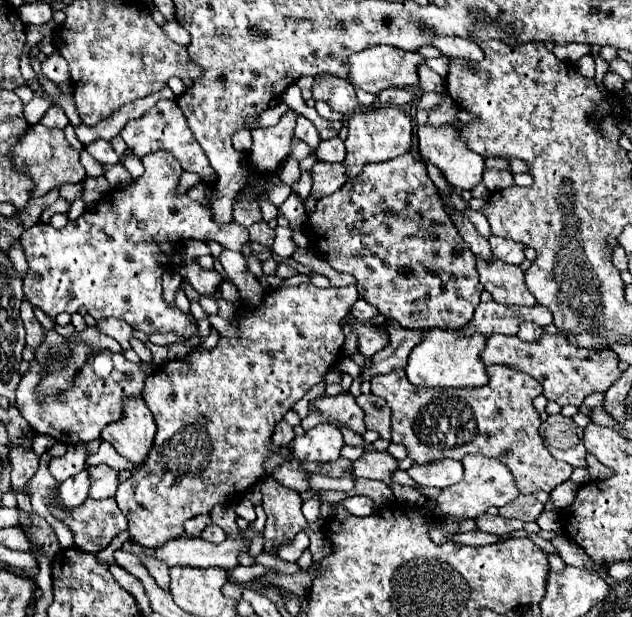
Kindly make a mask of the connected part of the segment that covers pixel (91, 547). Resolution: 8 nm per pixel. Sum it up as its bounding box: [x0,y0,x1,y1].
[47,488,127,554]

